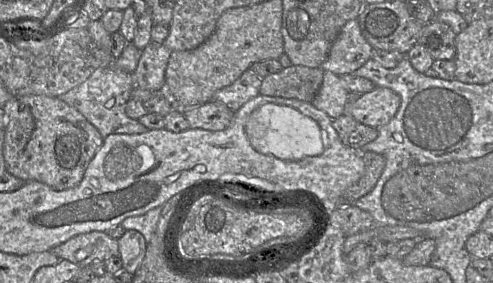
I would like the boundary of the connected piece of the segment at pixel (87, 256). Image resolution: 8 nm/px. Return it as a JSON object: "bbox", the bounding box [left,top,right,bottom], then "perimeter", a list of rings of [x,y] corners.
{"bbox":[50,231,119,267],"perimeter":[[[100,231],[76,235],[50,251],[79,267],[89,266],[93,260],[119,256],[118,240]]]}

